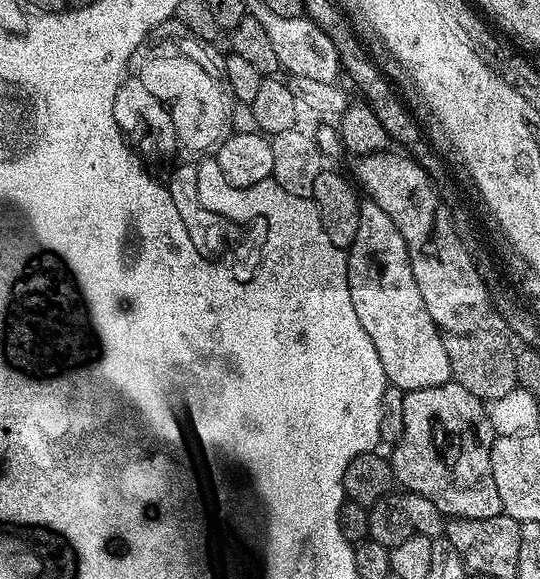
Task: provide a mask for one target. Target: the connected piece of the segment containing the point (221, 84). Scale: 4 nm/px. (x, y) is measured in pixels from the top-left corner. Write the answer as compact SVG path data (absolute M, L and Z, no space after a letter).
M182 35L184 36L158 36L150 43L150 48L142 48L142 52L136 50L138 56L131 60L136 65L137 72L142 72L140 79L146 80L146 87L156 94L156 98L165 101L176 139L190 148L210 154L234 132L232 110L236 101L226 77L223 57L218 57L213 52L213 47L207 46L194 35Z

